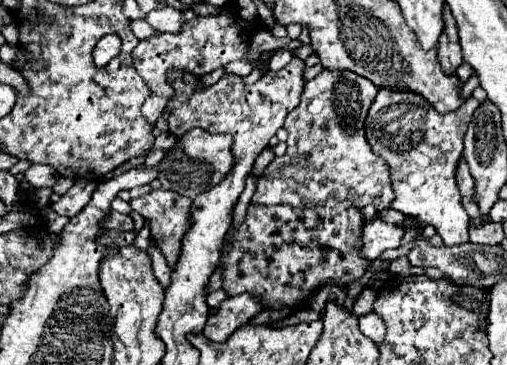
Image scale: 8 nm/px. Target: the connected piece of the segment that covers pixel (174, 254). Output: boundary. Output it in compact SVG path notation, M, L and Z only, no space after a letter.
M160 188L132 200L130 206L148 222L150 236L156 238L166 264L170 268L176 266L176 258L180 258L180 238L184 238L184 230L188 228L192 200Z

